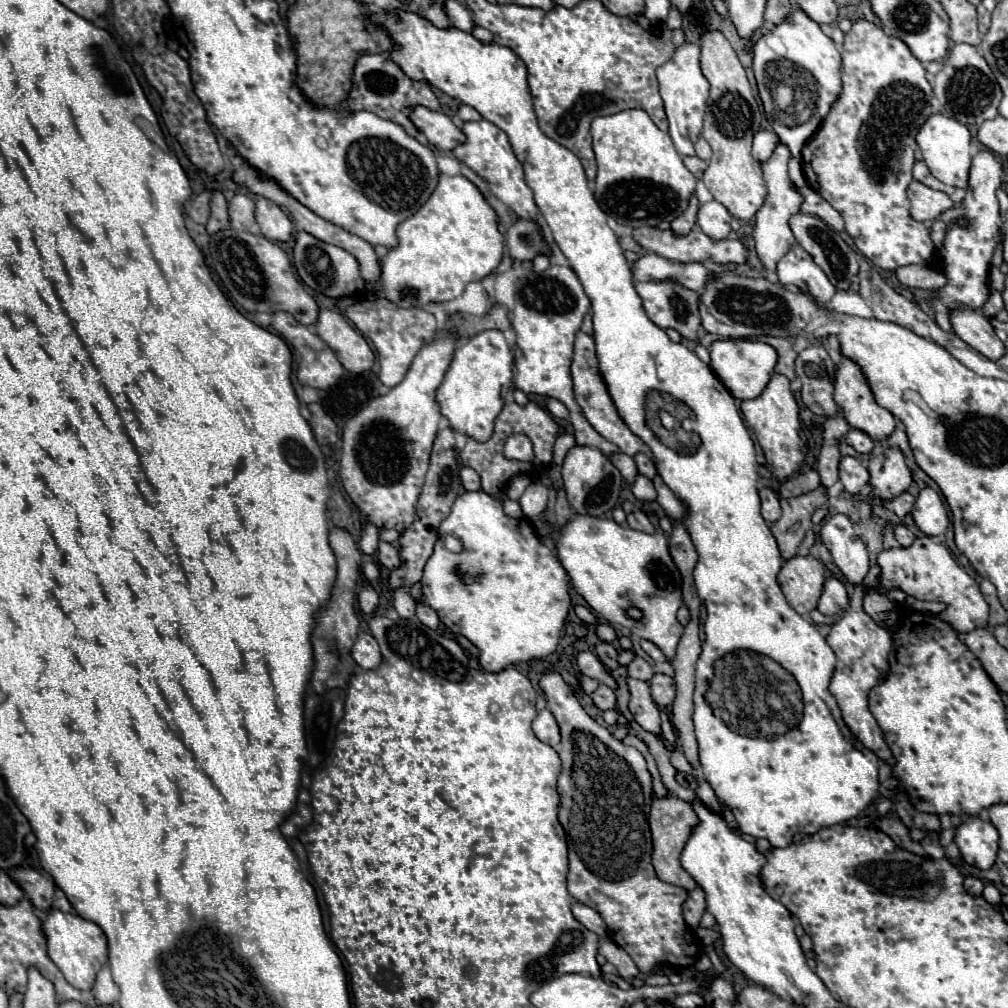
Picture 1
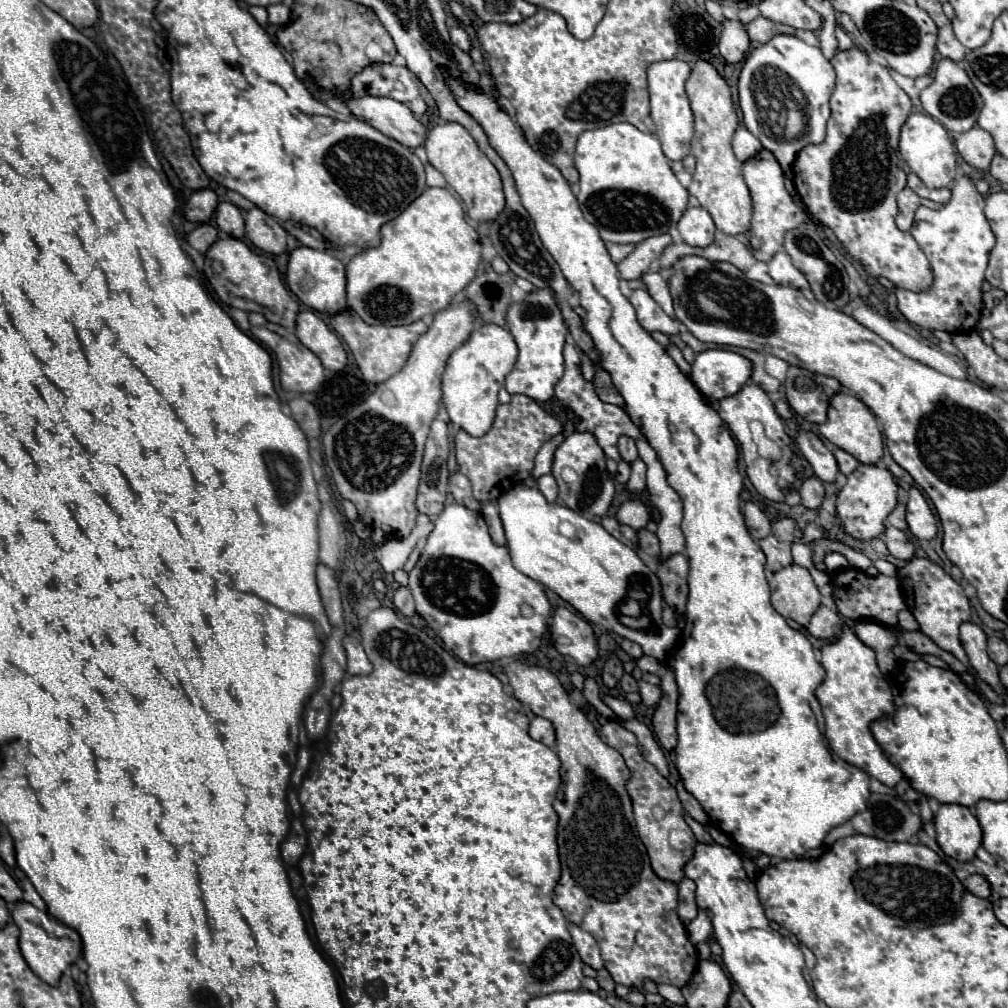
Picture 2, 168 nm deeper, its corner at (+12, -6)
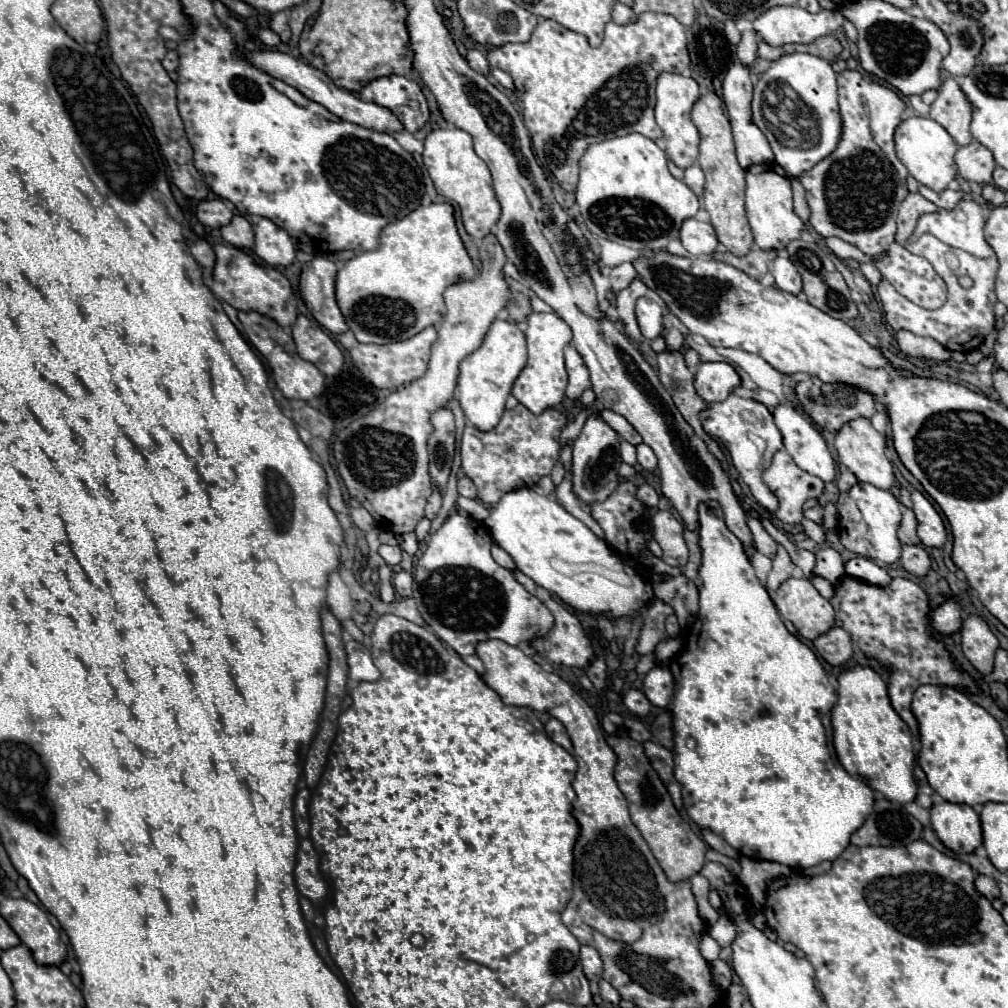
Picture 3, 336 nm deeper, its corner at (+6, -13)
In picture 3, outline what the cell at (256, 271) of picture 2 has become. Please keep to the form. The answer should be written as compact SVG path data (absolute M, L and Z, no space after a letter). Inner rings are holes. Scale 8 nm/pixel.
M216 244L214 252L216 252L216 266L214 266L212 292L218 298L228 302L236 310L254 310L262 316L276 320L282 328L292 328L298 312L296 312L296 298L292 294L292 288L286 276L278 272L270 276L270 272L264 266L256 264L256 260L250 254L234 246Z

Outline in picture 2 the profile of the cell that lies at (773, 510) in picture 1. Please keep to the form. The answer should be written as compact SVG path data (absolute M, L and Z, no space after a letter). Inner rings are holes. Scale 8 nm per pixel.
M746 503L744 521L746 521L748 533L752 535L752 539L758 541L758 539L764 539L770 535L770 521L754 503Z

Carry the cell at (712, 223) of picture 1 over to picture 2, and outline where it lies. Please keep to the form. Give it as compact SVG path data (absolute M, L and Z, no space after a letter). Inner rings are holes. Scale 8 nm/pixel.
M690 207L684 211L684 215L678 221L678 231L684 239L684 243L692 247L708 247L714 239L714 221L708 211L702 207Z

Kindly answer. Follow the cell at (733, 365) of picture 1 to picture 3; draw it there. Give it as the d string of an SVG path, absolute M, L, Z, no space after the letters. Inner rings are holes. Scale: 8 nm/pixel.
M702 362L698 366L694 386L706 402L724 402L728 394L740 386L740 376L728 362Z

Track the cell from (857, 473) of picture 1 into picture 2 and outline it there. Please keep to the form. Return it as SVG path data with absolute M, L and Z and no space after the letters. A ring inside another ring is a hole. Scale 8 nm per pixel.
M798 431L796 445L820 481L834 481L836 479L838 463L818 435L814 435L810 431Z

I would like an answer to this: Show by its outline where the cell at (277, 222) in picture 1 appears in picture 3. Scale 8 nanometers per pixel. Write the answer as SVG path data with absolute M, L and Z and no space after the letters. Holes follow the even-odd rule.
M262 218L254 226L254 234L256 234L254 252L266 264L272 264L272 266L288 266L288 264L294 262L296 250L294 250L292 238L288 236L286 230L282 230L274 222L270 222L268 218Z

